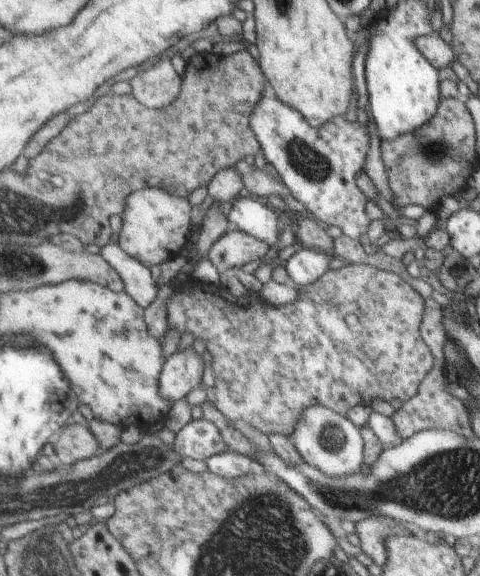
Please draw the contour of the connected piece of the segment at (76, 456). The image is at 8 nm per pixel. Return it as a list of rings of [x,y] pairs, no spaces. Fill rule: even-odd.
[[[73,422],[58,437],[54,448],[62,464],[67,466],[87,461],[102,451],[98,437],[95,437],[91,429],[87,425]]]

